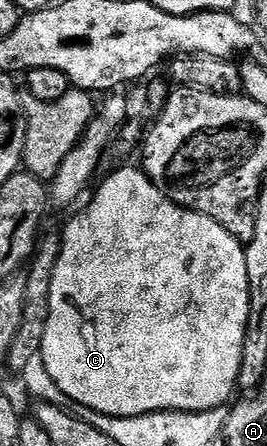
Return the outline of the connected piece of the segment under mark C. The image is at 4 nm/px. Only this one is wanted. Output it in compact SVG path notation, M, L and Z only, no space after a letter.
M122 168L119 172L112 173L99 186L90 205L83 212L76 213L67 222L66 229L61 229L62 249L56 262L56 270L52 274L48 322L40 353L44 366L48 366L48 374L52 374L56 386L60 386L60 390L64 390L68 398L105 416L139 416L149 412L203 412L229 405L230 395L238 388L240 358L244 354L244 334L250 313L245 247L235 236L228 234L228 230L220 226L220 222L174 204L146 177L145 172L134 168Z

